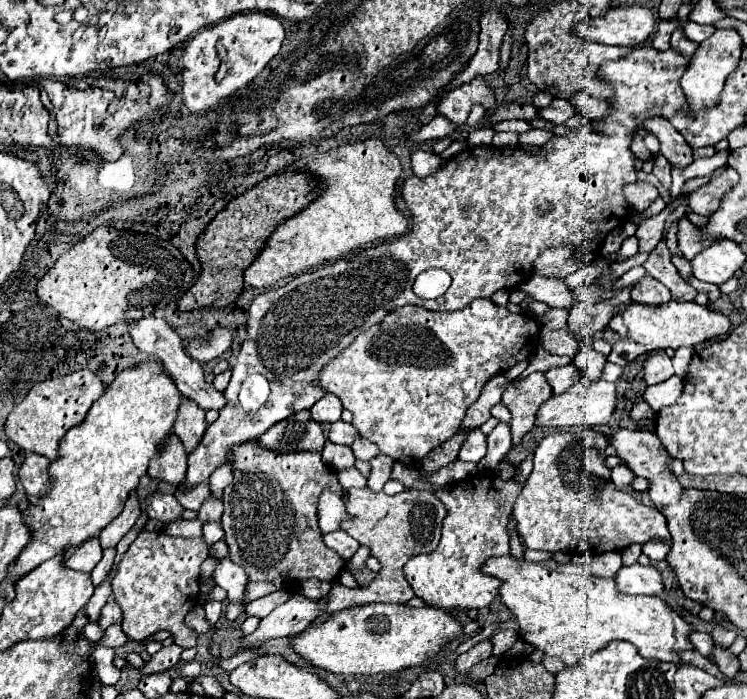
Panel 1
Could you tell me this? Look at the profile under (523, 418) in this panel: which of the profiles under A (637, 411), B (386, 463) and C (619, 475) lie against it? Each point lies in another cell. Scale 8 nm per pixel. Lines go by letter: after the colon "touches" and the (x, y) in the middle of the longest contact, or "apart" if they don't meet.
A: apart
B: apart
C: apart

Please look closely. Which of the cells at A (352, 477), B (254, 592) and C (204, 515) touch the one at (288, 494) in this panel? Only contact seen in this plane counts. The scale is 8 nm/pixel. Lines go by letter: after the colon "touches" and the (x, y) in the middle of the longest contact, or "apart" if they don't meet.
A: touches (337, 481)
B: touches (272, 579)
C: touches (221, 510)

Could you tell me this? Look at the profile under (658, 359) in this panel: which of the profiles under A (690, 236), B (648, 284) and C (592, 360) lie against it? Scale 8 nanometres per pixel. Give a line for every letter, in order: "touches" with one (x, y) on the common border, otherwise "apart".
A: apart
B: apart
C: apart

